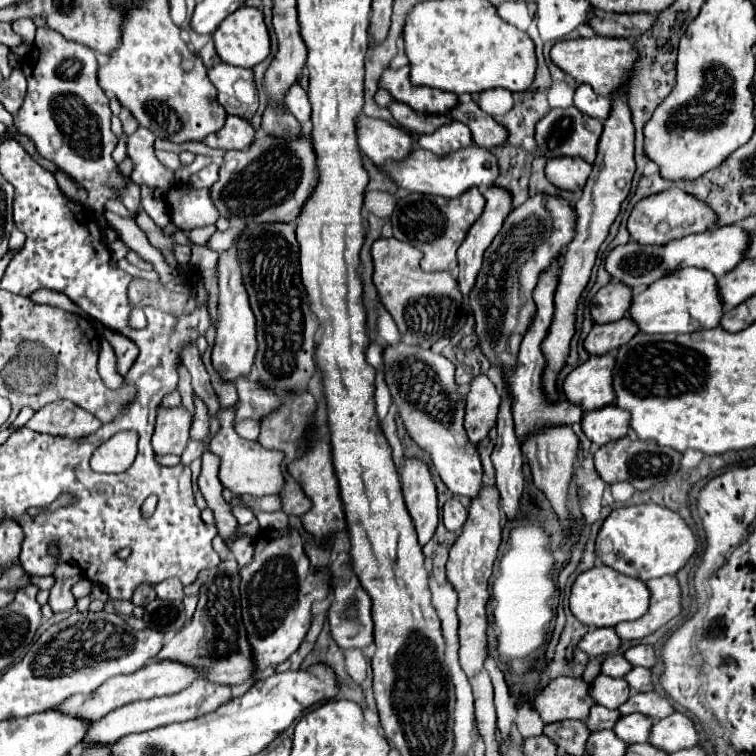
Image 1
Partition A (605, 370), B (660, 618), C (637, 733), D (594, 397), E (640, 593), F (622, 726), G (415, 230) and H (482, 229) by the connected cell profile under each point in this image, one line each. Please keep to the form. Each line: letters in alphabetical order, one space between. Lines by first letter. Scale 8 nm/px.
A D
B
C F
E
G
H

